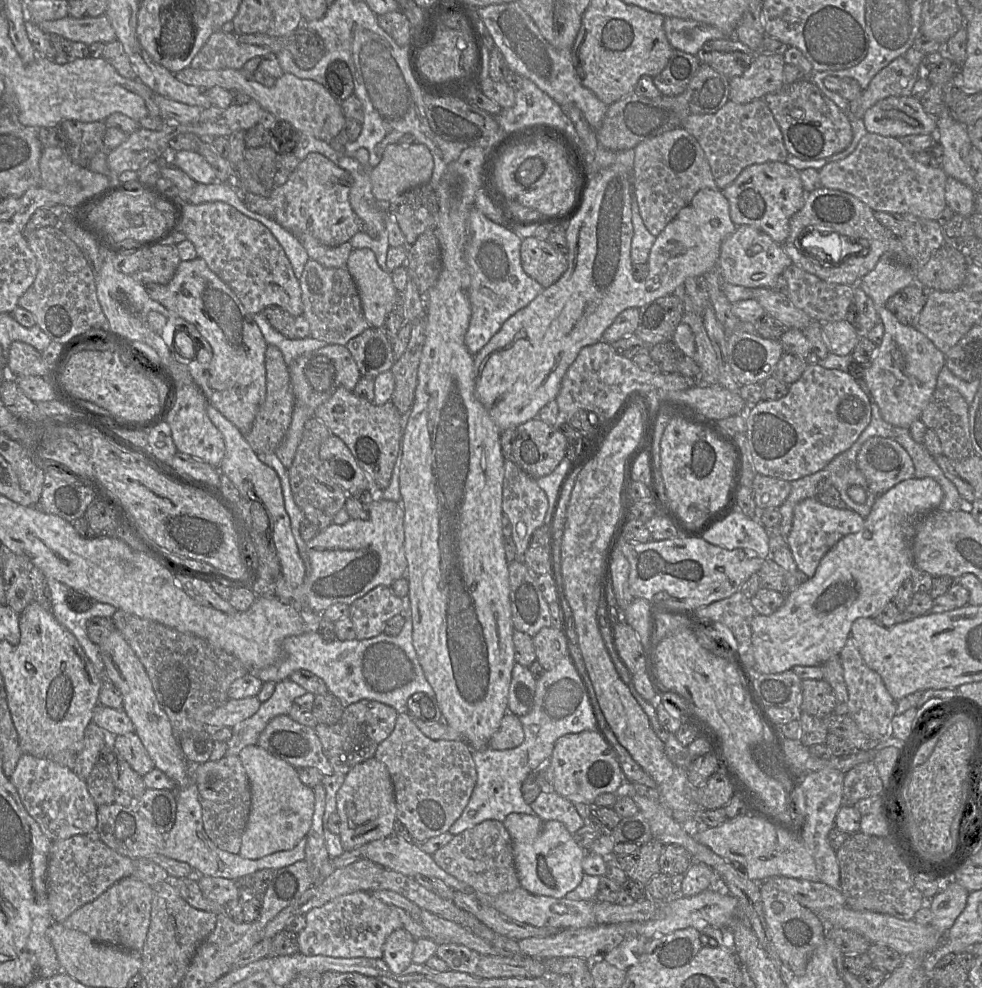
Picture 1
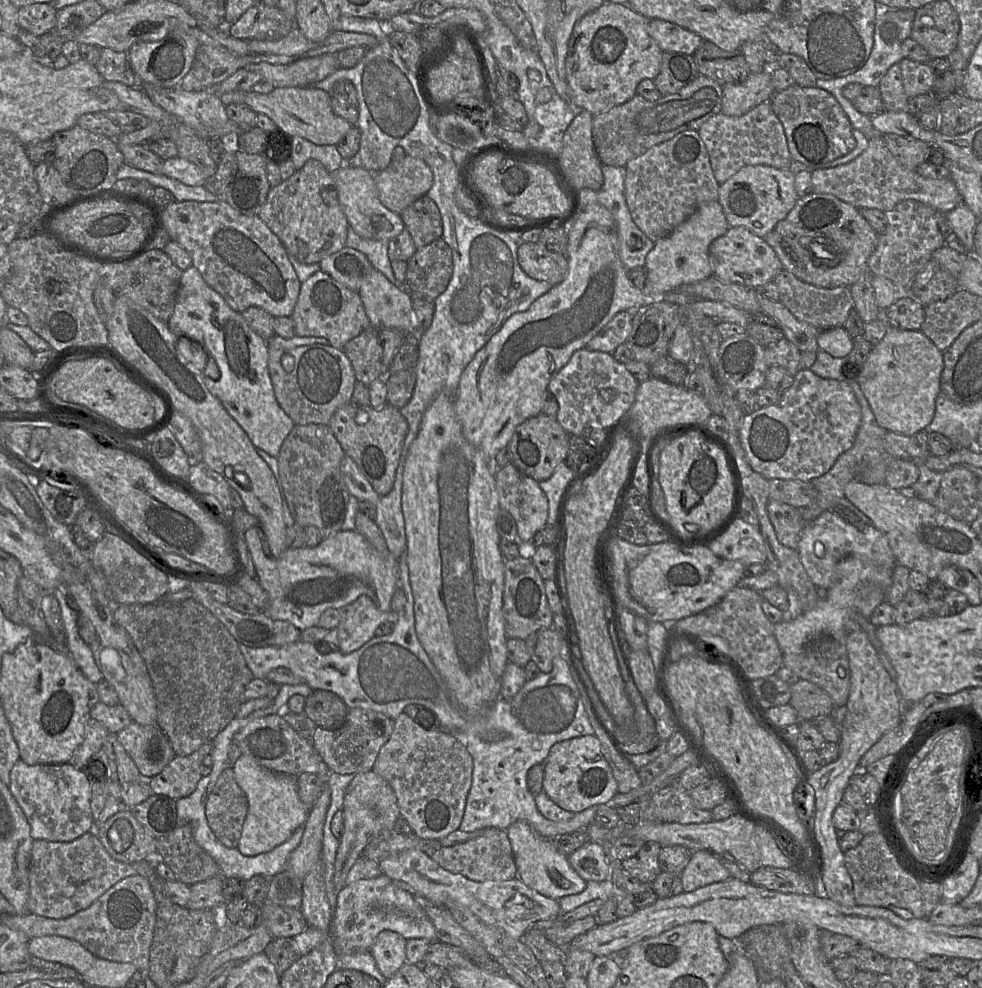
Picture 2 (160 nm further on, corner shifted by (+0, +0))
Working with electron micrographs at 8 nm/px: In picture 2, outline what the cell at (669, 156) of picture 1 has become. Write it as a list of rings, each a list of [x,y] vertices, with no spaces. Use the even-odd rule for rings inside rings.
[[[684,131],[626,164],[625,199],[635,225],[654,243],[669,235],[705,202],[718,201],[719,186],[697,131]]]

